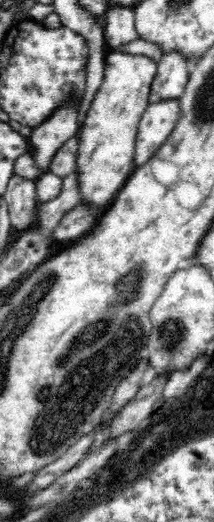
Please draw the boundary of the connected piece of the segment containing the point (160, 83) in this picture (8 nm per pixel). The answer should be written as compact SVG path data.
M176 50L164 54L158 61L156 77L150 85L149 103L168 101L168 99L179 99L188 83L190 75L189 59Z

